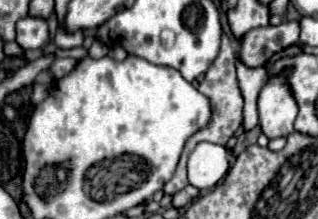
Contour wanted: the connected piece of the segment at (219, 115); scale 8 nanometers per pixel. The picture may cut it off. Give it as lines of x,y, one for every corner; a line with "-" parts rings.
222,35
222,47
220,47
220,53
216,57
216,61
210,65
208,73
204,75
204,79
200,81
200,93
204,93
206,97
210,97
210,103
212,103
212,123
198,131
196,135
192,135
182,151
182,157
180,157
180,163
178,163
178,169
172,177
172,181
164,187
164,193
166,195
174,195
178,193
180,189
184,189
188,185
188,179
186,179
186,161
188,161
188,155
194,151
194,147
202,141
208,141
208,143
216,143
216,145
224,145
228,143
228,139
234,135
234,131
242,125
242,107
244,107
244,99
242,99
242,93
238,89
238,81
236,81
236,67
234,67
234,44
228,35

